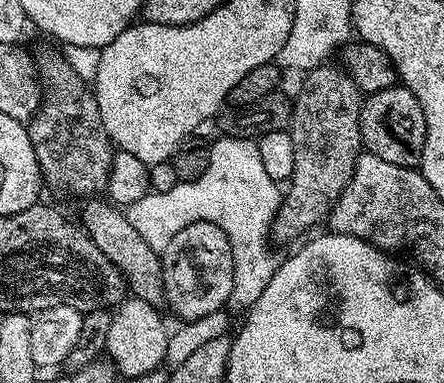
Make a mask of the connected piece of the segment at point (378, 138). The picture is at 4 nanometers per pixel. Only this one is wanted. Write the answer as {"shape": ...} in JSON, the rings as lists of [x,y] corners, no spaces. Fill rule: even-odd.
{"shape":[[[401,83],[369,94],[363,100],[360,111],[360,135],[365,152],[388,163],[396,163],[396,167],[418,169],[424,155],[426,120],[416,95],[412,95],[412,91]]]}

